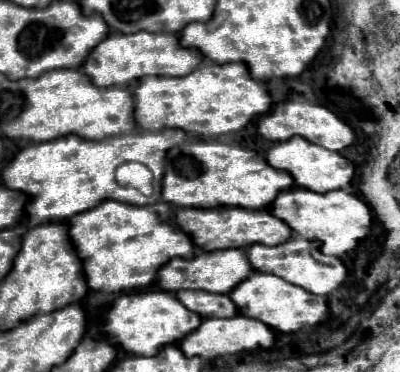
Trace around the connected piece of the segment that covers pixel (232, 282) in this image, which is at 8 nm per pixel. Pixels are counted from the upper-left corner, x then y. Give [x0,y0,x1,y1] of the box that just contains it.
[159,249,253,293]

